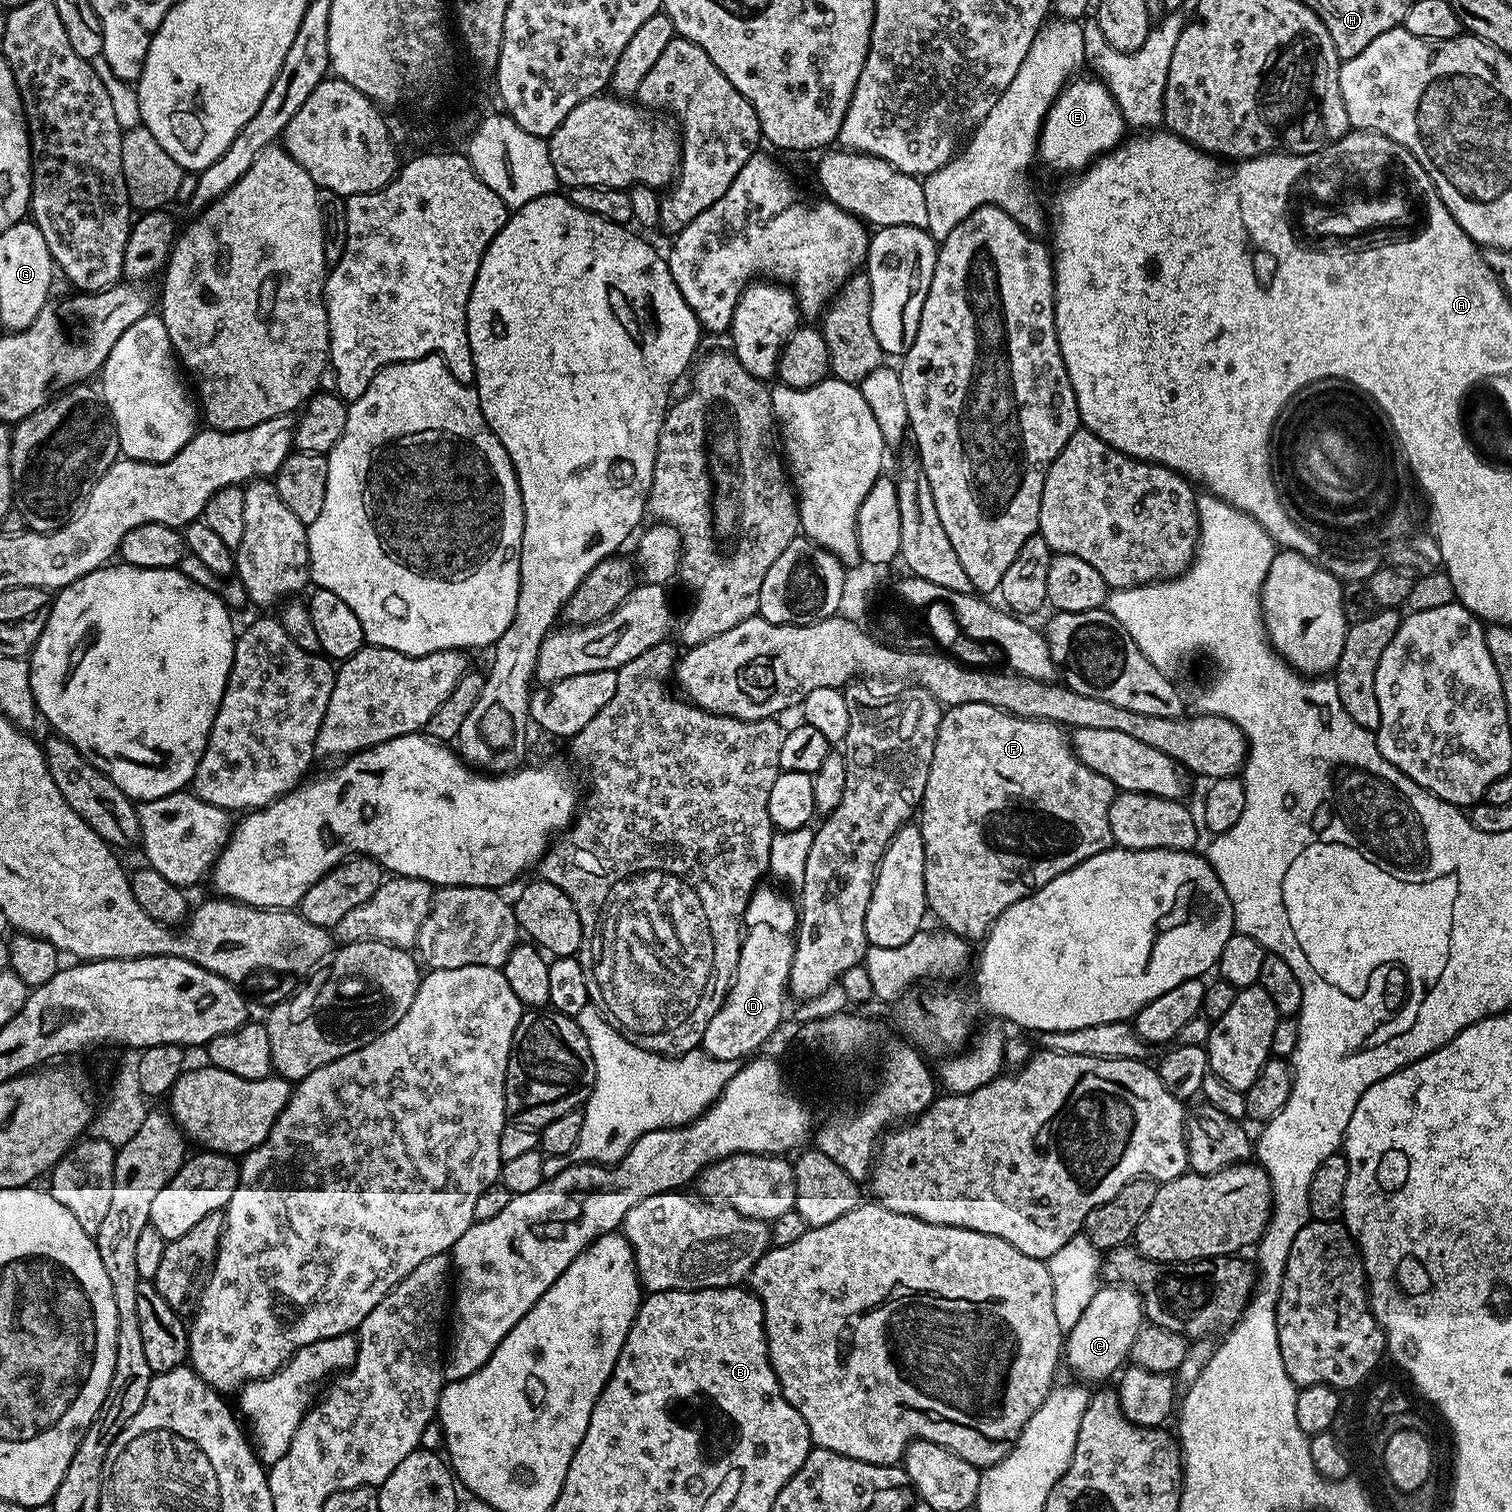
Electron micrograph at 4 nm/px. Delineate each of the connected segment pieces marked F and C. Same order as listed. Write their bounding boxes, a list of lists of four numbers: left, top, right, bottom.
[[918,702,1117,942],[1063,1282,1145,1382]]

